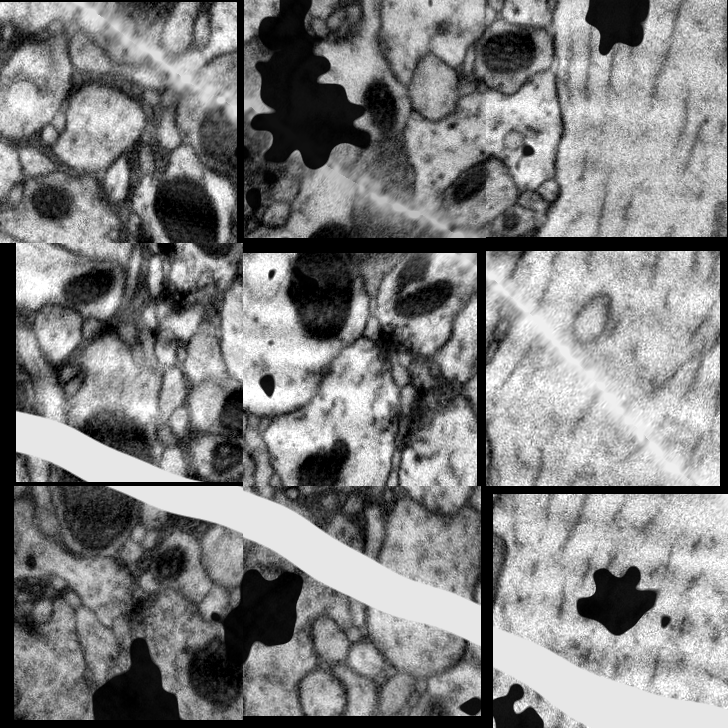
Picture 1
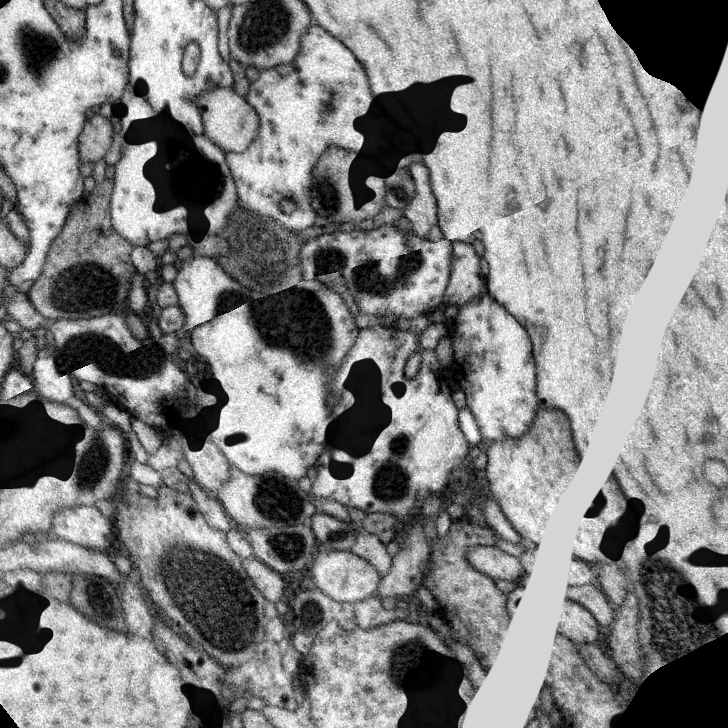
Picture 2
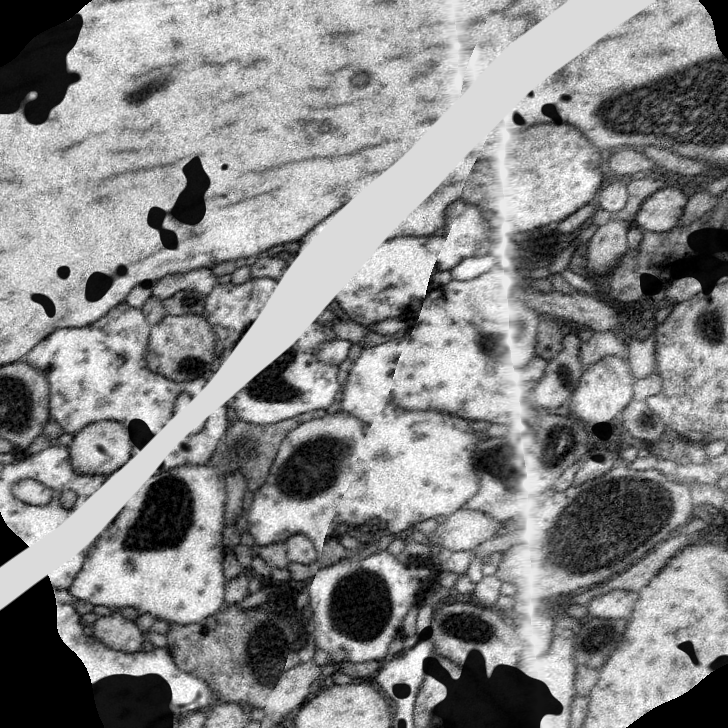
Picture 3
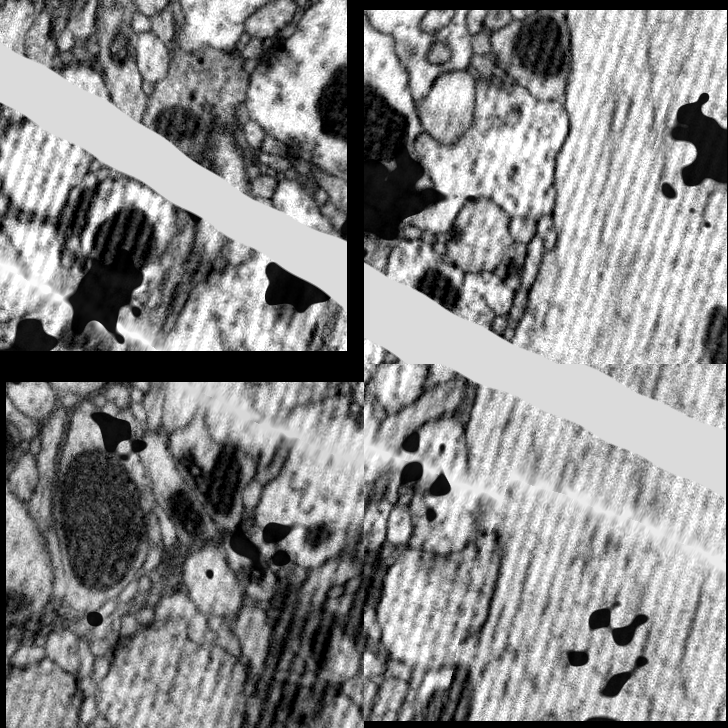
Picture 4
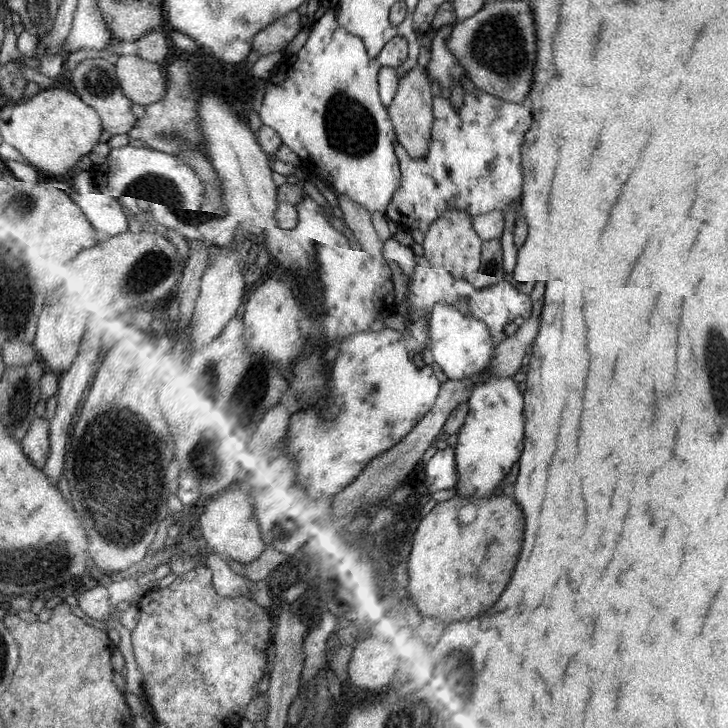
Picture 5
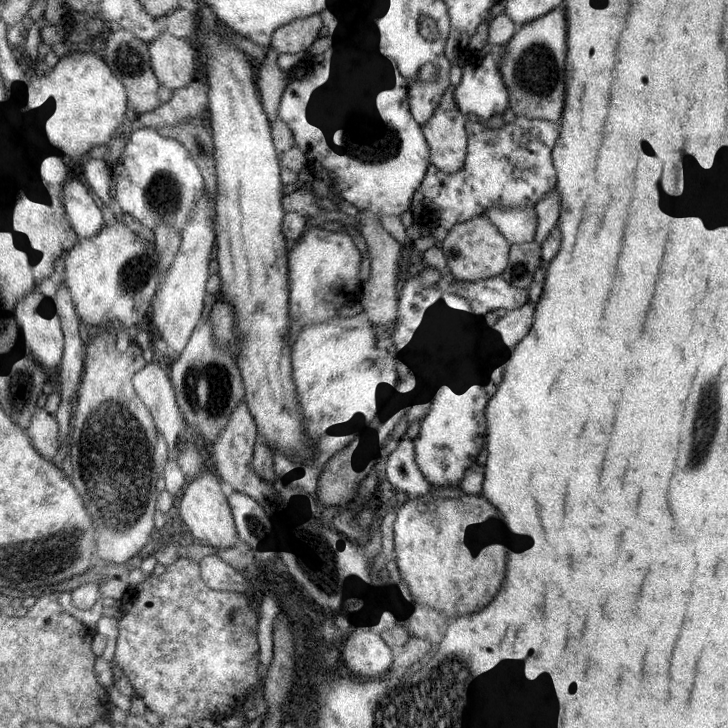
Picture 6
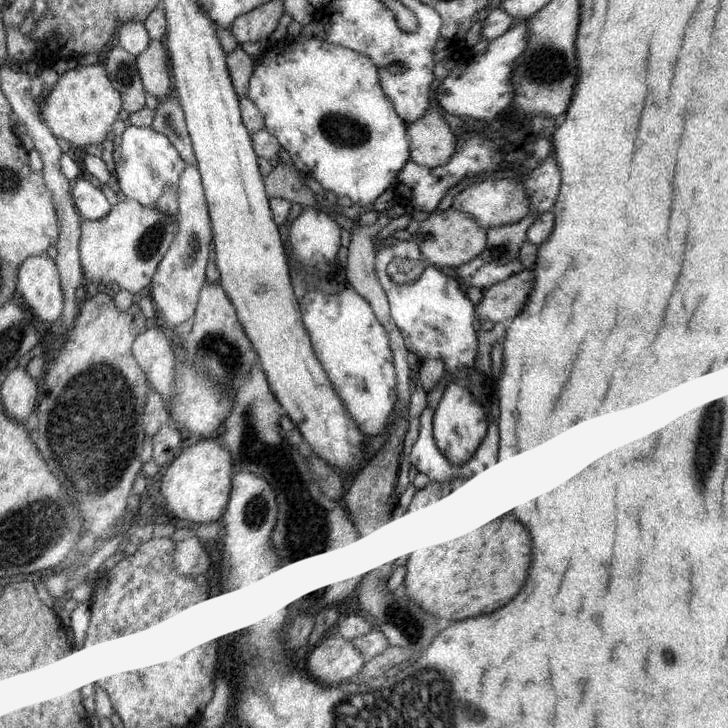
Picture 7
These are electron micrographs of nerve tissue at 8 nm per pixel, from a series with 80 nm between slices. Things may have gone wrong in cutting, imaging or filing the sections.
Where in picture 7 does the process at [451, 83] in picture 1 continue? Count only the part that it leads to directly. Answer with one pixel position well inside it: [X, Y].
[432, 148]

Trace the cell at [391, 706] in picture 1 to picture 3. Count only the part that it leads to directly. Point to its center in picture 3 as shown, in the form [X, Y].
[625, 163]

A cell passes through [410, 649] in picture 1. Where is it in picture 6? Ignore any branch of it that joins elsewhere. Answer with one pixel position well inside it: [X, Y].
[448, 568]

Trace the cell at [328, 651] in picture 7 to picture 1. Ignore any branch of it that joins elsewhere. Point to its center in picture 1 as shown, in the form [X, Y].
[323, 697]

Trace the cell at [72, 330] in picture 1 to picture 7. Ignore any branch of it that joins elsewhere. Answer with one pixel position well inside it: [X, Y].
[41, 283]

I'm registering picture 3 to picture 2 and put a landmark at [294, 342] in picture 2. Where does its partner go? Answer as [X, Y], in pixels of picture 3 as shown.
[339, 463]

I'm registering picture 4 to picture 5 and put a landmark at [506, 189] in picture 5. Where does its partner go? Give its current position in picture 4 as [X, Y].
[539, 194]

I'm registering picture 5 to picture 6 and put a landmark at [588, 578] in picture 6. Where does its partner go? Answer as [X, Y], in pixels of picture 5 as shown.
[597, 573]

